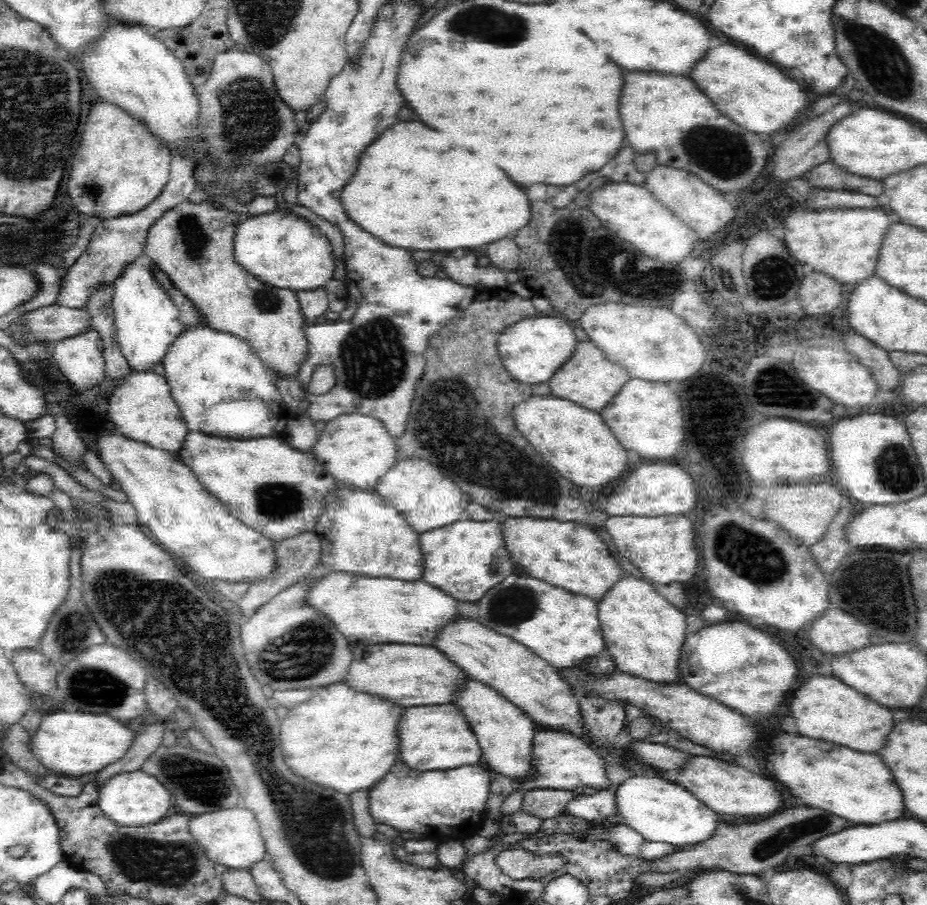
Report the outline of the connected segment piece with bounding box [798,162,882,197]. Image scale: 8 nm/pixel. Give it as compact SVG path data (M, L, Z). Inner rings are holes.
M824 162L812 170L802 172L798 179L818 190L844 190L844 192L853 192L866 194L868 196L882 196L882 181L867 179L860 175L849 175L844 171L834 168L830 162Z

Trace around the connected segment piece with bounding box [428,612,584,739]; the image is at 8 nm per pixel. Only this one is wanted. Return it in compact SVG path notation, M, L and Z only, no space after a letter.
M458 612L456 614L458 616L444 626L436 626L436 636L428 646L442 653L466 676L480 679L480 682L495 688L502 696L528 713L535 723L545 728L572 732L584 739L580 727L579 702L570 693L568 685L560 679L555 667L538 658L513 638L490 630L470 616L462 616Z

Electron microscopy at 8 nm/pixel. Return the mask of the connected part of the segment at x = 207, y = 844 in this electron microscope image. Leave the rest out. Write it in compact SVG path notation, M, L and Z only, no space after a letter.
M246 806L192 816L188 822L188 835L196 841L198 849L204 851L204 857L228 869L248 869L252 862L268 858L258 822Z

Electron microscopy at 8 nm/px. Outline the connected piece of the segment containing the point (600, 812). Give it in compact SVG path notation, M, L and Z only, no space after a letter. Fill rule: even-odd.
M581 789L571 792L571 797L562 806L564 815L586 820L606 820L616 814L615 794L602 789L600 793L587 796Z

